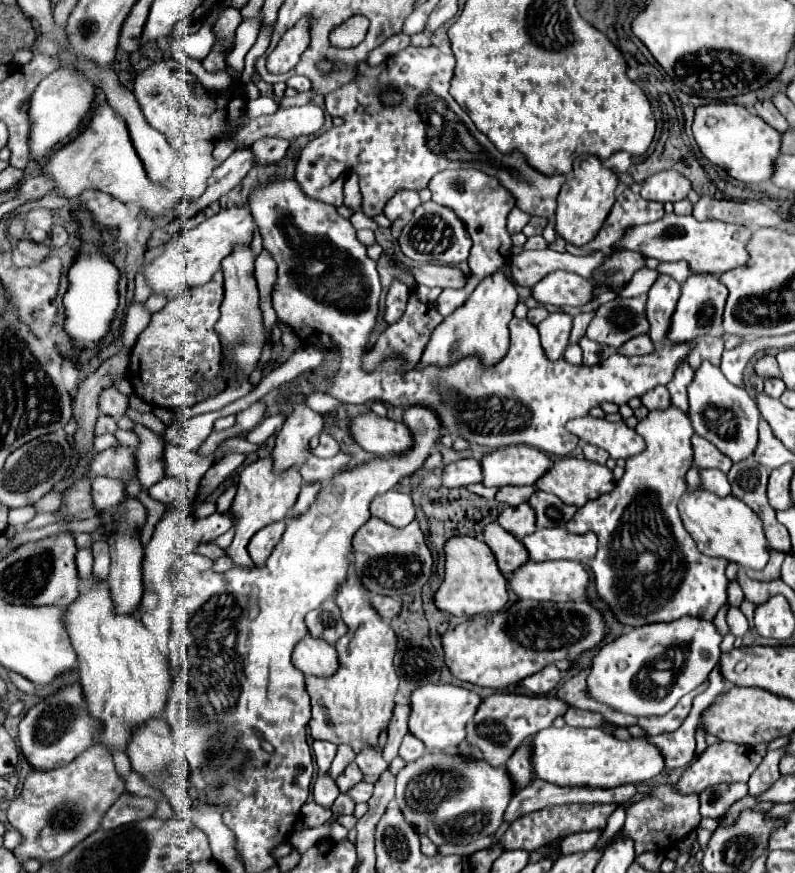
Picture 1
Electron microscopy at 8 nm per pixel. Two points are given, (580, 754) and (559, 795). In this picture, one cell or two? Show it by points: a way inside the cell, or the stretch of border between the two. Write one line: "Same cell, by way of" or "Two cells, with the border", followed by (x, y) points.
Two cells, with the border (534, 776), (555, 785), (568, 787), (582, 787), (586, 785), (592, 788), (615, 788), (624, 784), (637, 785)

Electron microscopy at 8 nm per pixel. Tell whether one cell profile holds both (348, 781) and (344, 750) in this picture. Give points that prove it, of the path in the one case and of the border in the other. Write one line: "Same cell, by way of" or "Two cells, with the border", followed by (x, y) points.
Two cells, with the border (336, 780), (337, 777), (339, 777), (339, 775), (343, 773), (343, 771), (351, 763), (354, 762)

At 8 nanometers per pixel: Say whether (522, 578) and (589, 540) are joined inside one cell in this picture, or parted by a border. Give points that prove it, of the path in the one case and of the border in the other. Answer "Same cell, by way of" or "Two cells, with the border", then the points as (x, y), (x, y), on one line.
Two cells, with the border (528, 560), (534, 562), (569, 560), (578, 561), (579, 563), (587, 565)

